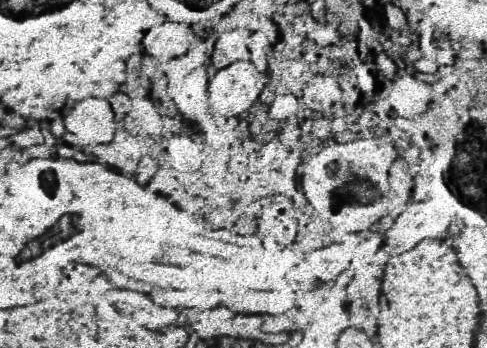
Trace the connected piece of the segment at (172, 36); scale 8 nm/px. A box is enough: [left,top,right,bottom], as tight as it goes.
[142,21,194,61]

